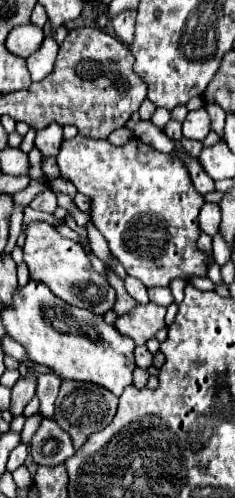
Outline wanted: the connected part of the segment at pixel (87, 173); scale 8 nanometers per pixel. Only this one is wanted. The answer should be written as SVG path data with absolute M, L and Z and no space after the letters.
M76 135L74 139L62 141L62 149L60 149L56 161L58 161L58 167L60 167L60 171L62 171L62 177L66 177L80 193L84 193L84 195L88 195L88 197L92 199L92 213L90 213L90 215L92 215L92 223L94 223L96 229L104 235L104 239L108 241L108 247L110 247L112 255L124 265L124 269L126 269L126 273L128 273L130 277L140 279L148 289L150 289L150 287L158 287L158 285L170 285L170 281L172 281L172 279L178 279L178 277L186 277L186 279L190 279L190 277L206 277L208 265L212 263L212 255L200 251L198 245L196 245L196 243L198 243L198 237L200 237L198 213L200 213L200 209L202 209L202 205L204 205L204 197L194 189L194 185L192 185L192 181L190 181L190 175L188 175L188 169L184 167L184 163L182 163L178 157L164 155L164 153L156 151L154 147L142 143L140 139L130 139L126 145L116 147L116 145L112 145L112 143L106 141L106 139L96 141L96 139L90 139L90 137L84 137L84 135Z

